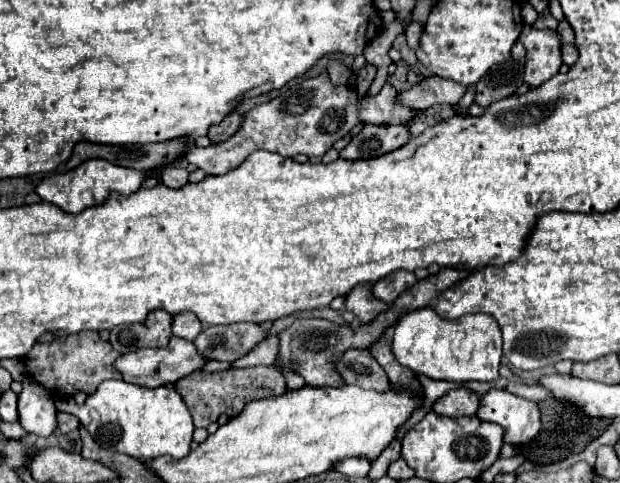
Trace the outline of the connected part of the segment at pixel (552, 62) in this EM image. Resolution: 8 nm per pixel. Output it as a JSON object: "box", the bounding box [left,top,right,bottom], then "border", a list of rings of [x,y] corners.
{"box":[519,26,561,88],"border":[[[523,26],[519,42],[525,46],[525,72],[523,80],[537,88],[559,72],[561,66],[561,38],[551,30],[537,30]]]}

